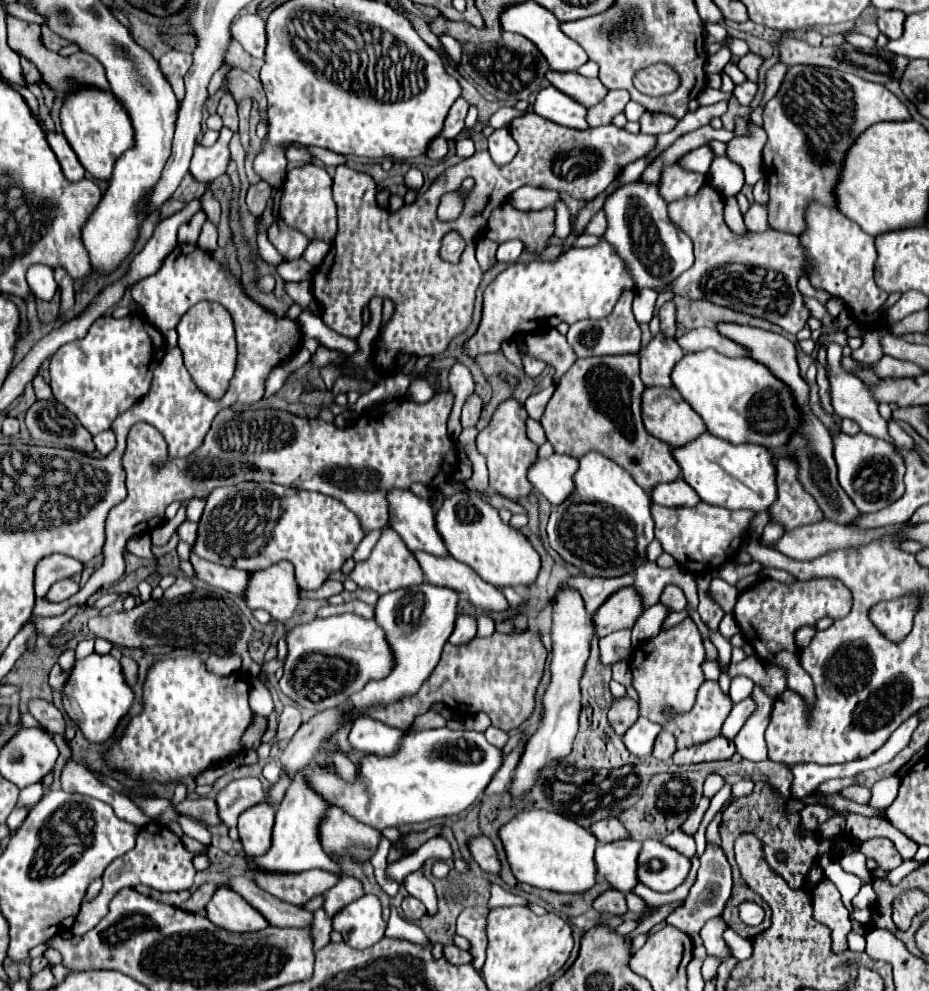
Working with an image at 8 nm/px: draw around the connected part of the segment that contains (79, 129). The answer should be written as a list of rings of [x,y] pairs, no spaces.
[[[79,91],[79,95],[67,95],[59,117],[63,135],[87,173],[95,179],[109,179],[115,159],[133,145],[133,127],[117,97],[111,91]]]

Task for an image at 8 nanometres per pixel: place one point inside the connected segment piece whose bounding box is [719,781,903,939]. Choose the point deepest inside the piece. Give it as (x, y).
(764, 812)

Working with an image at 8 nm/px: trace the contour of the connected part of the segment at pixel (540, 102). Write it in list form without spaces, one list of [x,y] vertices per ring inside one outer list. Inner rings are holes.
[[[553,85],[539,91],[533,107],[539,117],[555,121],[563,127],[571,127],[577,131],[585,131],[589,127],[587,119],[585,119],[587,109],[581,103],[577,103],[575,99],[571,99],[565,93],[561,93],[559,89],[555,89]]]

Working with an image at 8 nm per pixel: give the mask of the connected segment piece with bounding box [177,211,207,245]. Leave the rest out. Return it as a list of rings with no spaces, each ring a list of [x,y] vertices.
[[[197,213],[197,215],[193,215],[193,219],[189,221],[189,223],[185,223],[185,225],[181,225],[179,227],[179,243],[183,245],[183,243],[191,243],[191,245],[195,245],[197,243],[197,237],[199,237],[199,231],[201,231],[201,227],[203,227],[203,223],[207,221],[207,215],[205,213]]]

